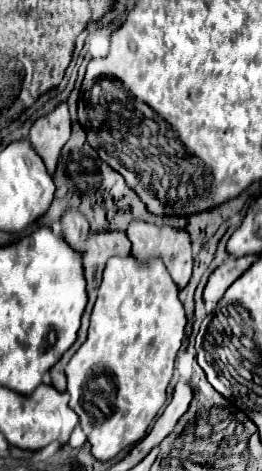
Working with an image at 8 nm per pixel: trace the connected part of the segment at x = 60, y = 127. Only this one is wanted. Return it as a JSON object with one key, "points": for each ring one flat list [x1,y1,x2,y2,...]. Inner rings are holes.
{"points":[[60,102,52,112,34,120,30,128,30,142,38,152,38,156,44,160,50,174,54,172,60,150,68,138,70,138,70,116,66,102]]}

